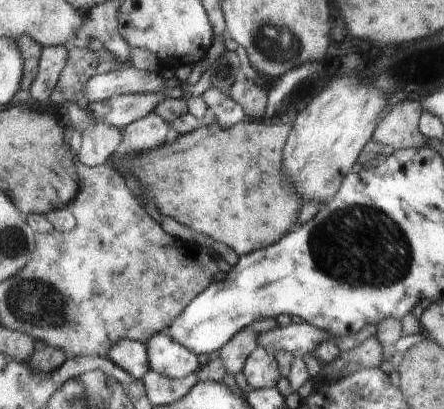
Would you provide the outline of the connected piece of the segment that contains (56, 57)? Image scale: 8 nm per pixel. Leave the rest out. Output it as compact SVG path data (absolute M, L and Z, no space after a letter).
M44 46L42 48L37 76L33 80L29 93L35 100L47 100L52 96L56 85L60 83L61 72L68 63L68 50L64 46Z

